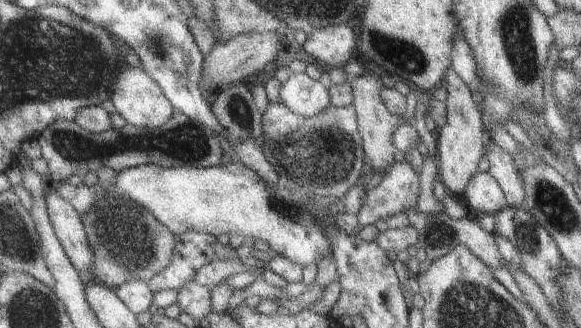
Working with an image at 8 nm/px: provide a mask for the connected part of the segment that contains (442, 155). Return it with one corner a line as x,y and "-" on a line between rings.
455,70
445,72
443,84
447,88
448,97
445,101
447,117
442,128
436,129
434,136
437,142
438,179
445,185
450,195
457,196
465,192
471,178
485,166
485,126
481,110
472,98
472,88
468,86

